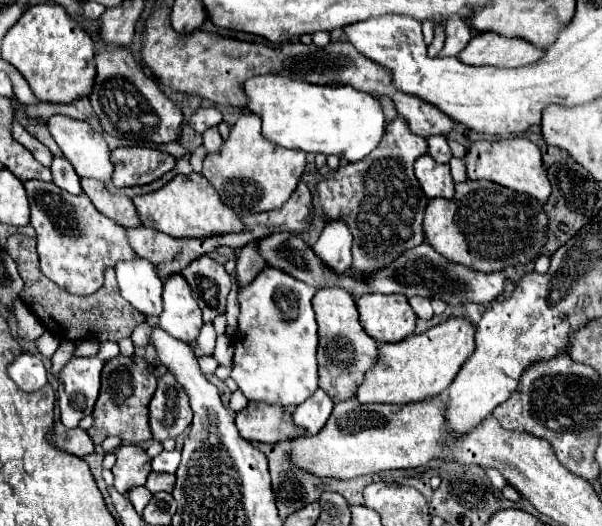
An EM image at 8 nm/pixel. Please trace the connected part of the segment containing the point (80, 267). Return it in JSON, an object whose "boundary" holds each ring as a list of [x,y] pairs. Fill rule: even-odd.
{"boundary":[[[27,181],[25,189],[31,203],[31,227],[37,237],[41,273],[61,289],[73,295],[91,295],[103,285],[103,273],[107,267],[135,259],[137,253],[127,243],[125,229],[103,217],[85,193],[71,195],[55,183],[45,181]]]}

